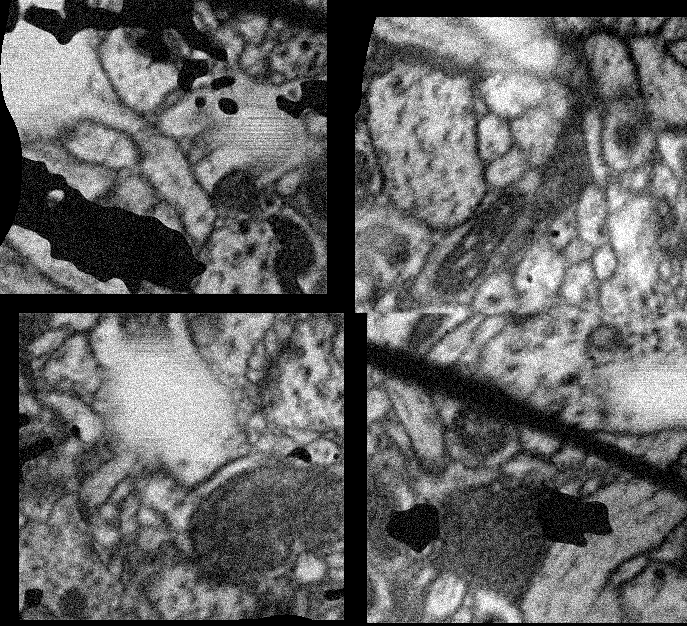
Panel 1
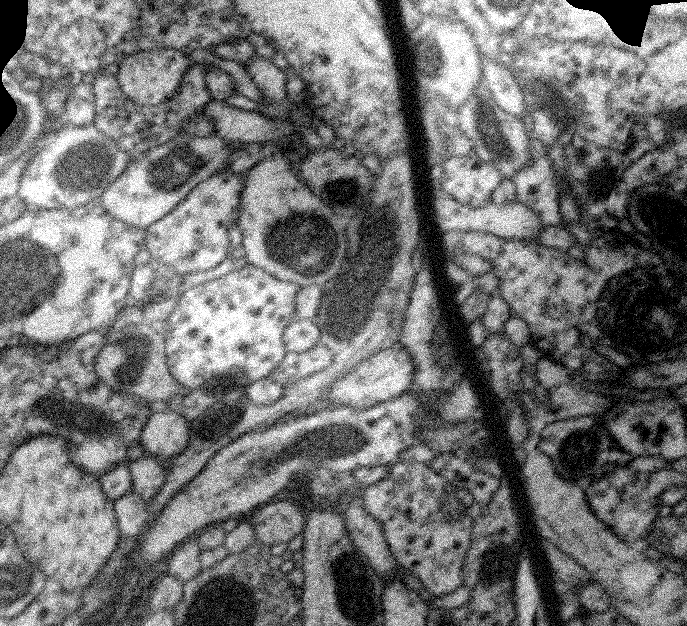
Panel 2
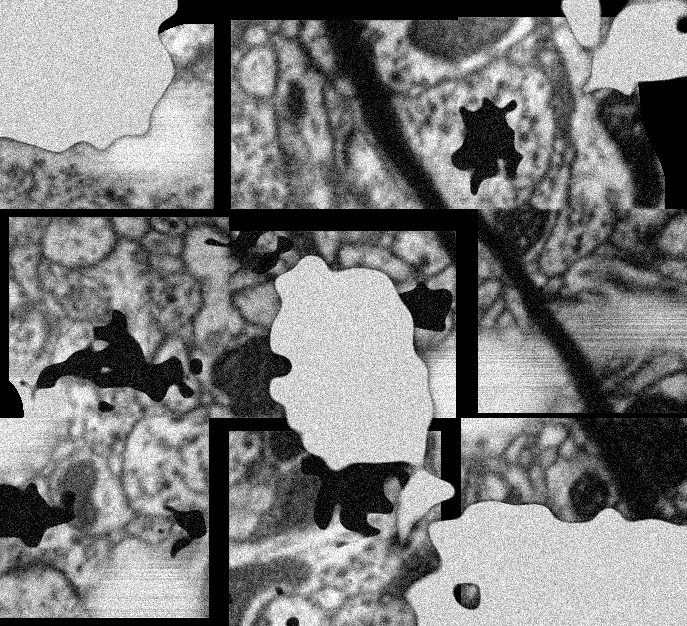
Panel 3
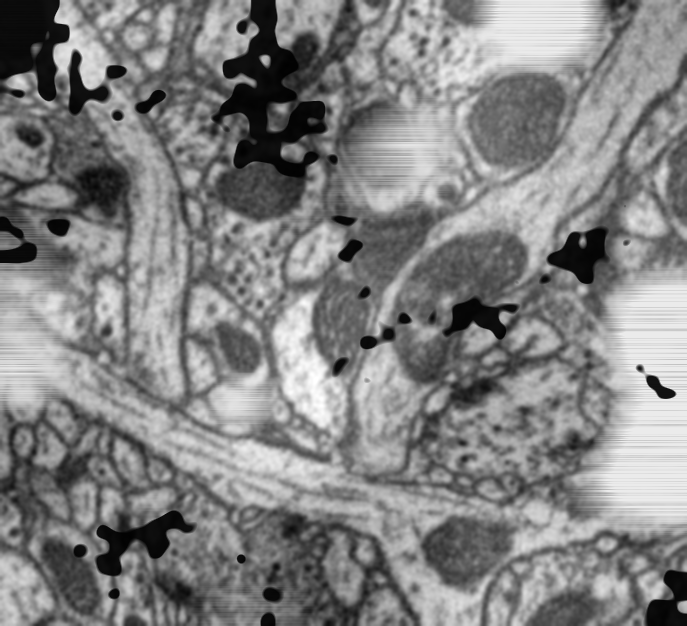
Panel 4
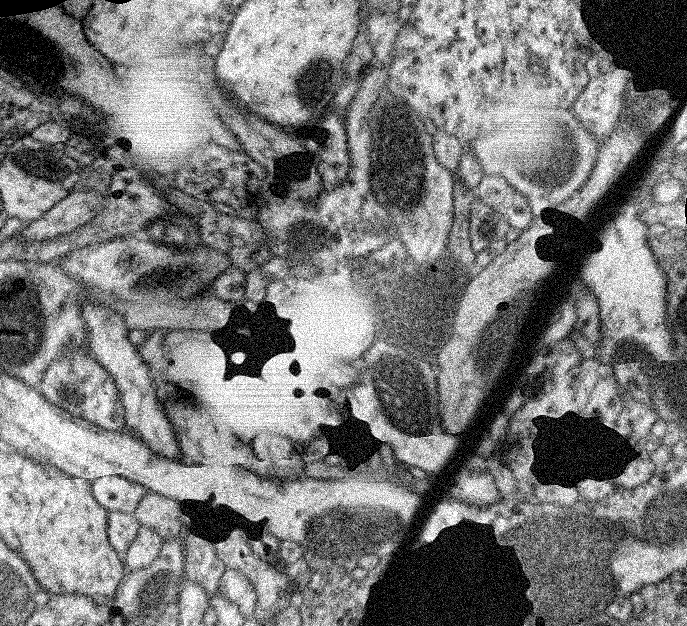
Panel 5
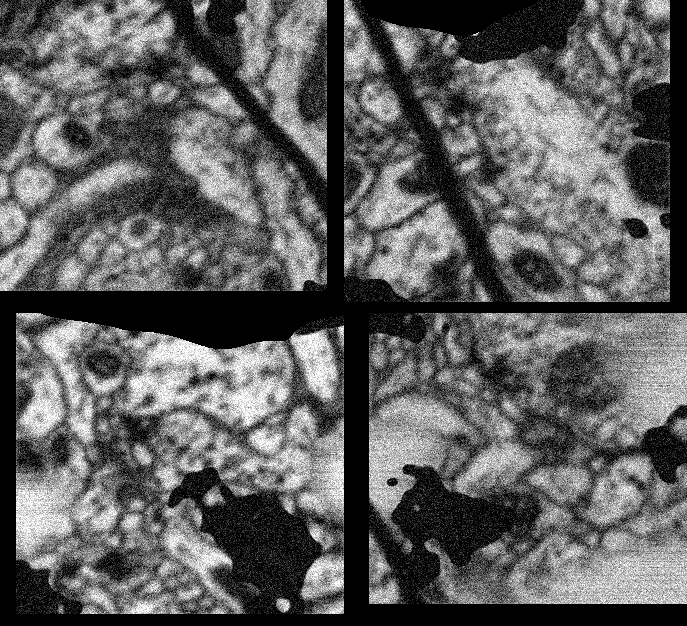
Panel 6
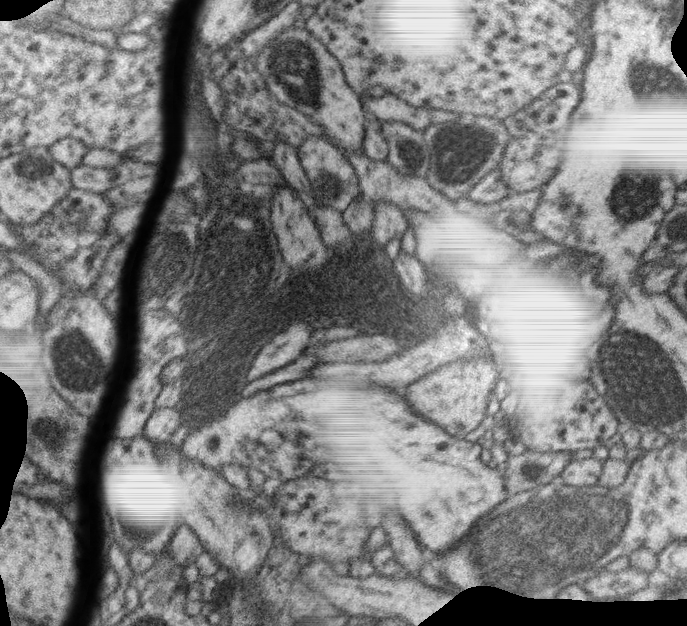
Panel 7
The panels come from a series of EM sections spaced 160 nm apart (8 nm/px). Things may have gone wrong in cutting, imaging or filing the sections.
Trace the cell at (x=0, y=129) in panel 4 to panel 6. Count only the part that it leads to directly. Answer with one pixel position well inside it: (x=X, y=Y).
(x=385, y=97)

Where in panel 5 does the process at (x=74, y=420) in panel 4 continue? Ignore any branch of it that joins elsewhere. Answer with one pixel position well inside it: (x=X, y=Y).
(x=160, y=515)

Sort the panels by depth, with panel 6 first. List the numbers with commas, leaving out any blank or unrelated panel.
6, 2, 3, 7, 1, 5, 4

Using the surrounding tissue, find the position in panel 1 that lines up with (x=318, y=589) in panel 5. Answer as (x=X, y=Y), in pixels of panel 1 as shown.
(x=686, y=232)

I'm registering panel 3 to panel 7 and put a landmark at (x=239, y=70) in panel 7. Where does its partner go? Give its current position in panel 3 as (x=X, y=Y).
(x=347, y=135)

